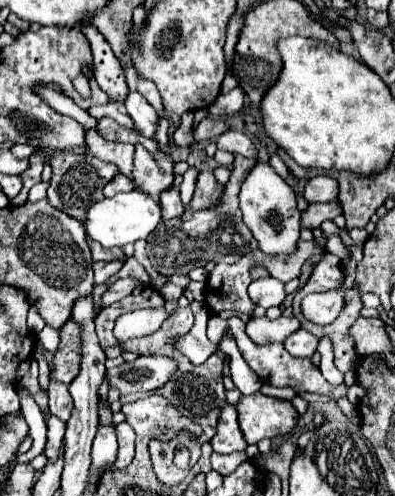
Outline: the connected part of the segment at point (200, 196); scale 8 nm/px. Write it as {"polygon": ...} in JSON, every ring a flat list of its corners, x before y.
{"polygon":[[200,171,196,177,196,189,190,201,190,209,206,209,208,205,216,205,216,201,220,199,220,189,222,185,214,179,212,171]]}

